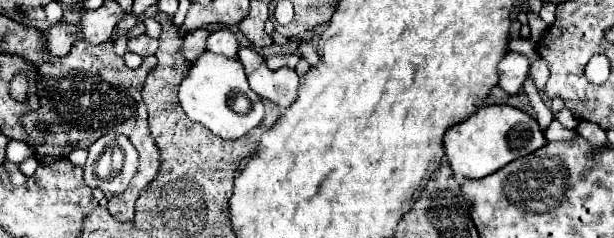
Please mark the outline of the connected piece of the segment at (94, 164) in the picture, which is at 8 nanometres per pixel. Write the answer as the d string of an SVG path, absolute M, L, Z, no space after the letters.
M103 135L89 147L85 183L109 195L123 193L137 173L137 165L137 149L125 135Z

